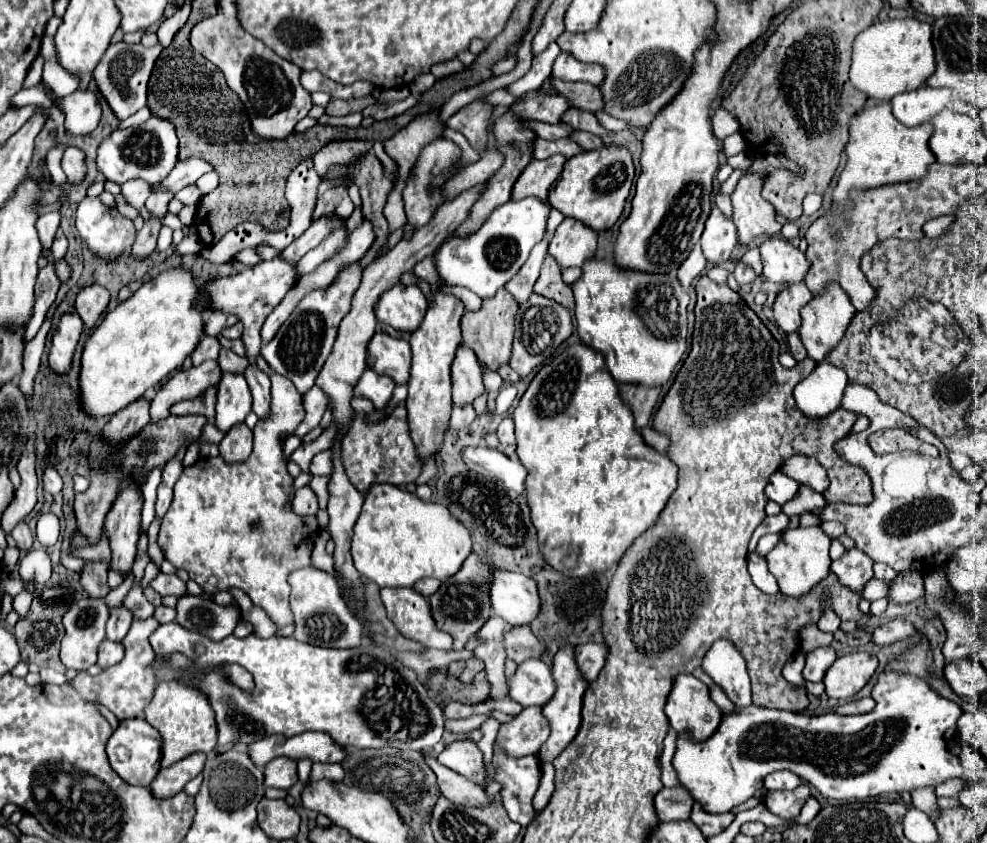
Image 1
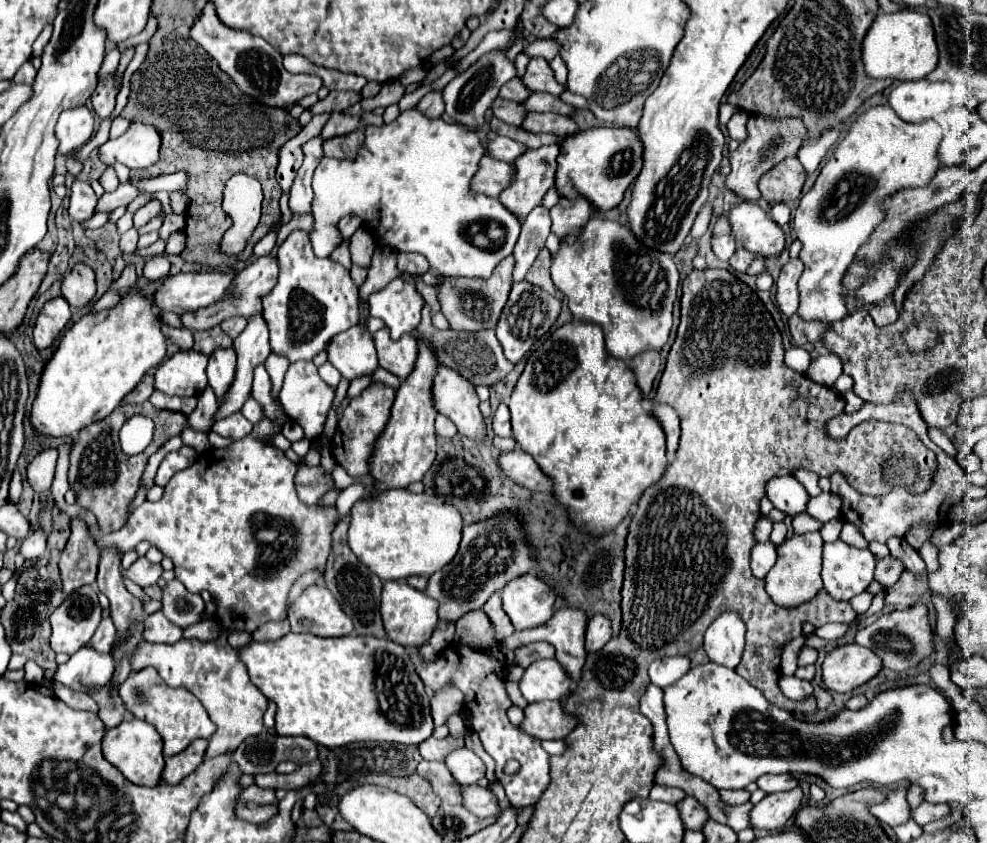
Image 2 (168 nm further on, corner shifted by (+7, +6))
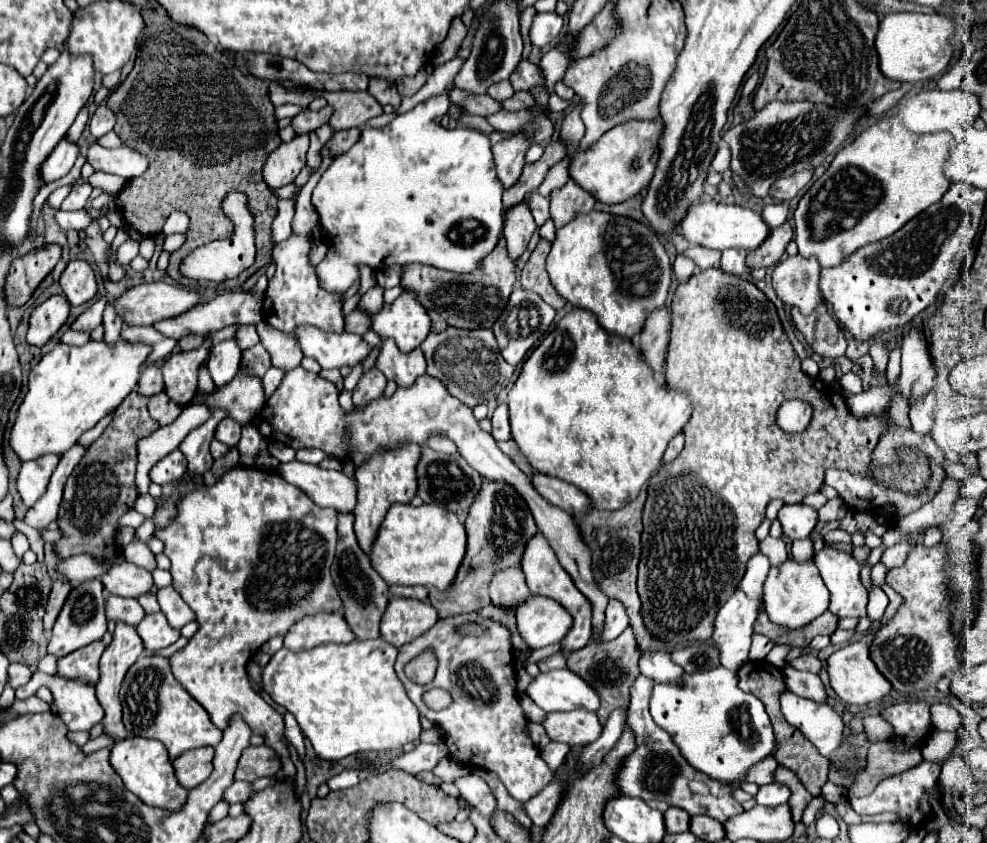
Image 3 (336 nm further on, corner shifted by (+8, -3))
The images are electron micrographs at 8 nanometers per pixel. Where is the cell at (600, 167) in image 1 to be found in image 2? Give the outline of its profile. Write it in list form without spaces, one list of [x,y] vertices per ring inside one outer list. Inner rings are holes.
[[[593,127],[569,135],[561,143],[559,169],[555,187],[561,197],[585,197],[599,211],[609,211],[617,207],[623,199],[625,189],[637,179],[643,167],[643,143],[635,129],[631,127]]]

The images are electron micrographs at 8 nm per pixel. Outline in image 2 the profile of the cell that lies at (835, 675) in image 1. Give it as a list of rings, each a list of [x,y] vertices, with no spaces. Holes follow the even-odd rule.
[[[857,643],[833,649],[823,661],[823,683],[837,693],[849,693],[883,669],[879,657]]]

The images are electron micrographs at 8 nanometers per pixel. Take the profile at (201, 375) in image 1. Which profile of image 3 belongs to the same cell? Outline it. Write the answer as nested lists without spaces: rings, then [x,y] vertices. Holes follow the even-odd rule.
[[[208,346],[190,352],[172,354],[164,366],[164,392],[180,406],[186,406],[194,400],[198,390],[198,368],[208,354]]]

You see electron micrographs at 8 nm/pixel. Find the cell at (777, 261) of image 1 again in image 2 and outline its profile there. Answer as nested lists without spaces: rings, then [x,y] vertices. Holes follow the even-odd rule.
[[[743,201],[727,211],[731,235],[759,257],[777,257],[785,249],[781,227],[757,203]]]

